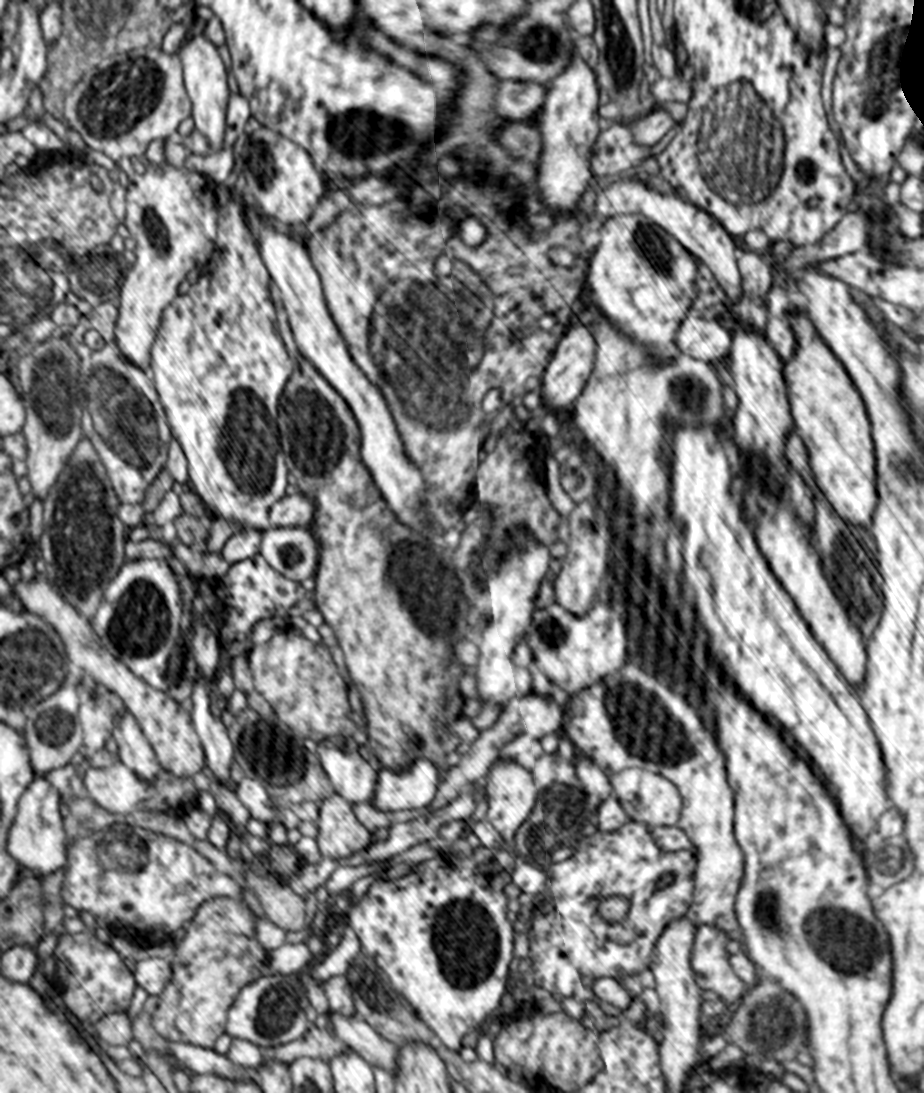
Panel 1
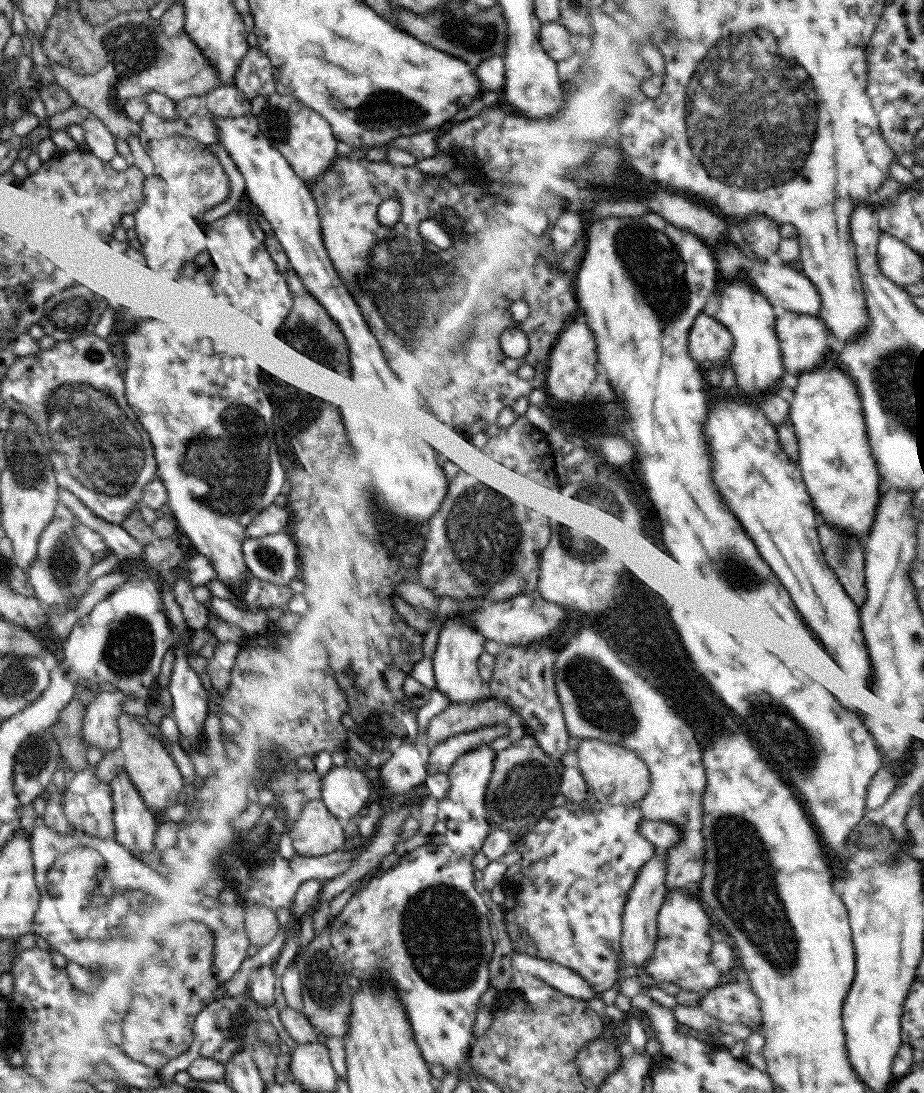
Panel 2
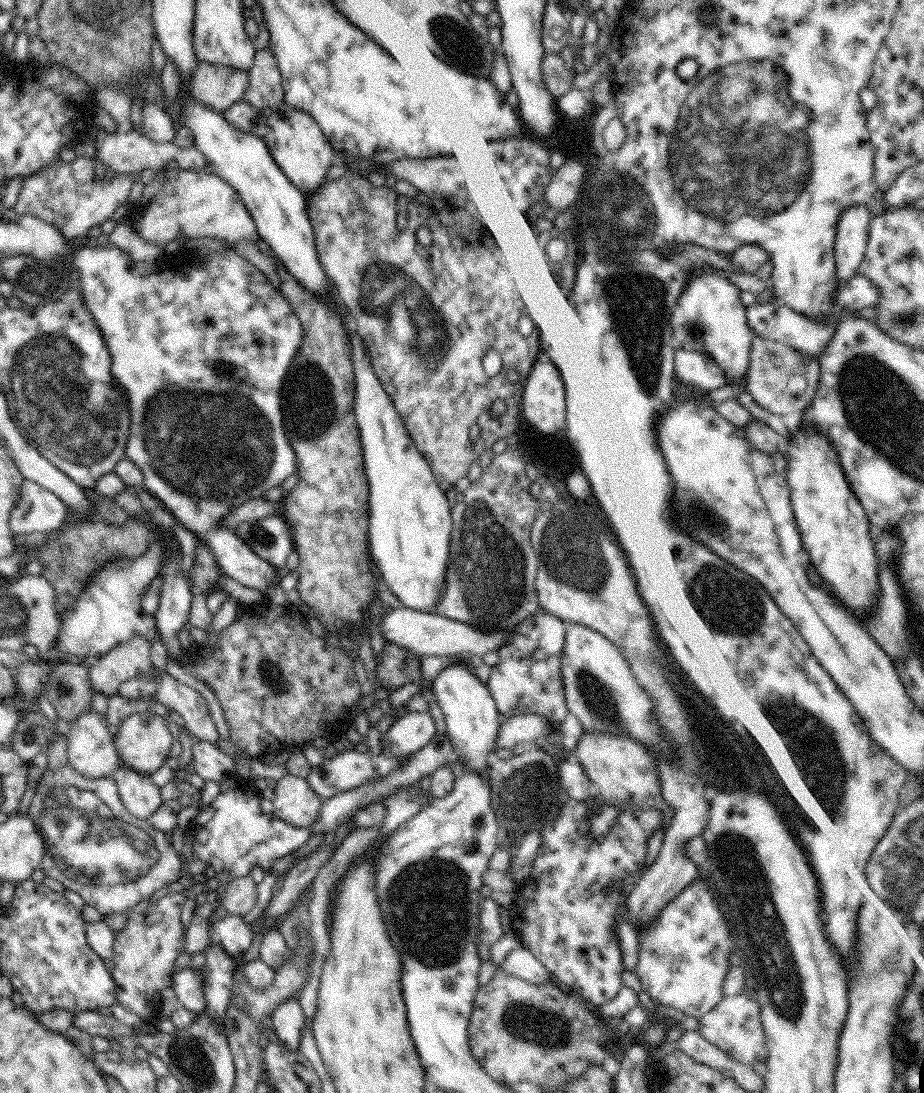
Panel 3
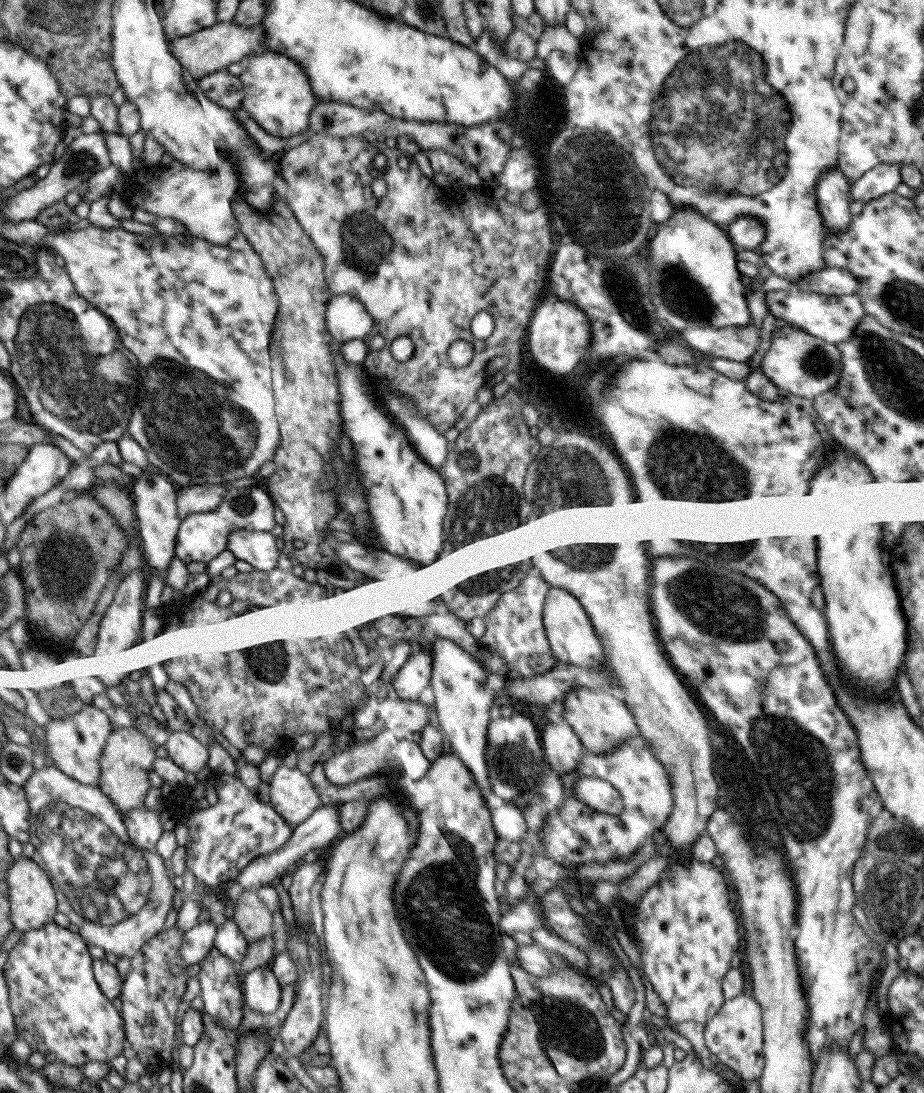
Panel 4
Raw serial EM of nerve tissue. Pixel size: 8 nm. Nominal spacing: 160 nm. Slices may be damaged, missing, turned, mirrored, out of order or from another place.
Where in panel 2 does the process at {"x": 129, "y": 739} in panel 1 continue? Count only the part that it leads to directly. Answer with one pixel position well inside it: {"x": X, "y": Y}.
{"x": 136, "y": 829}

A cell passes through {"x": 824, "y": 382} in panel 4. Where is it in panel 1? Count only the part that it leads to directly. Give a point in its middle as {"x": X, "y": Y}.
{"x": 780, "y": 335}

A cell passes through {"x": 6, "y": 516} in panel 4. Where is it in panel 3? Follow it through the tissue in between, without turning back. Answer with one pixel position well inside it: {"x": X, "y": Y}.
{"x": 38, "y": 510}

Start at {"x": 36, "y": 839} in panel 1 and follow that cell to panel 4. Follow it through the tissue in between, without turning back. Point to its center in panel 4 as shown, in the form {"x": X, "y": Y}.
{"x": 32, "y": 894}

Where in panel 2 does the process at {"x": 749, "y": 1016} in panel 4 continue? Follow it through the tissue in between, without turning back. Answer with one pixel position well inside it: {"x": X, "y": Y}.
{"x": 729, "y": 1002}

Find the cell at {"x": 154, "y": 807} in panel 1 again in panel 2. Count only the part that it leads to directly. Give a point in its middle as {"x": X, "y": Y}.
{"x": 89, "y": 805}

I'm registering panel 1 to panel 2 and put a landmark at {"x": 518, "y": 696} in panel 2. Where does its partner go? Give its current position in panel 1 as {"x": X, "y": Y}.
{"x": 546, "y": 715}

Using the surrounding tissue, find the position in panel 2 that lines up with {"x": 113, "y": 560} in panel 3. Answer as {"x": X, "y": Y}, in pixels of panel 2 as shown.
{"x": 123, "y": 584}

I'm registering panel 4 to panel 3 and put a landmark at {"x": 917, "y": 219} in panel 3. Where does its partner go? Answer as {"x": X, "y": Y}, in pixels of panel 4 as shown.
{"x": 913, "y": 208}

